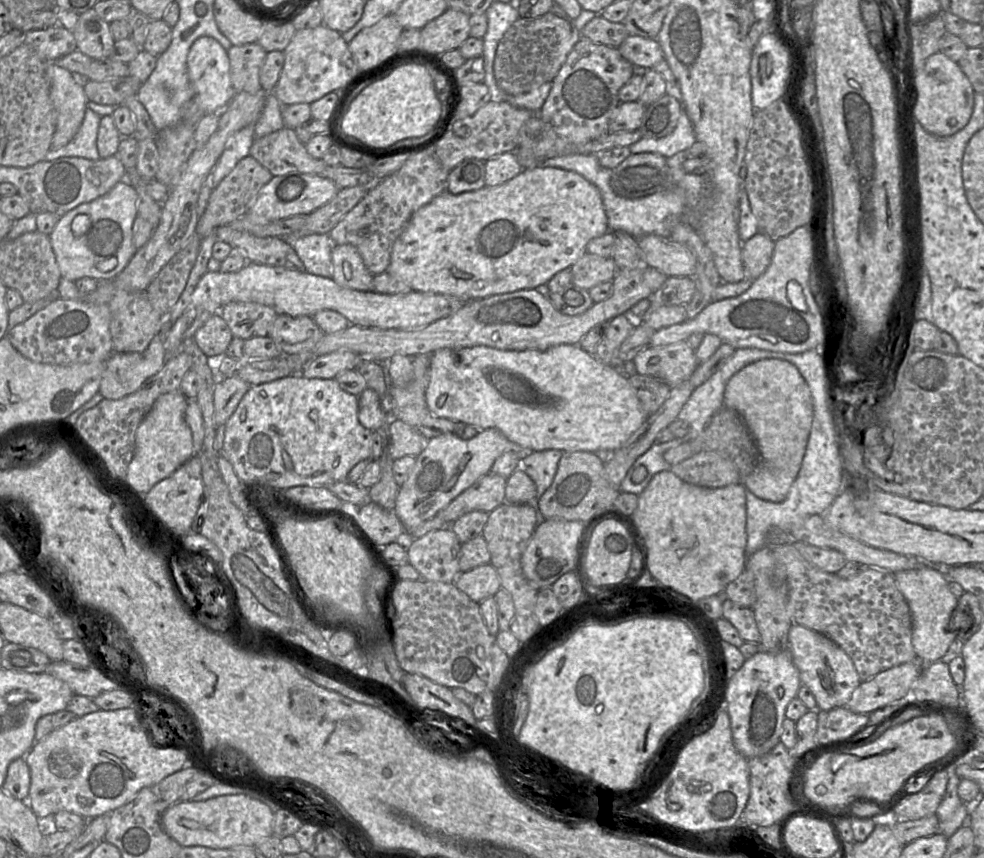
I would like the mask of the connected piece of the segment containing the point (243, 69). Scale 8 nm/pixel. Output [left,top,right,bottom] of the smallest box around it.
[228,42,267,94]

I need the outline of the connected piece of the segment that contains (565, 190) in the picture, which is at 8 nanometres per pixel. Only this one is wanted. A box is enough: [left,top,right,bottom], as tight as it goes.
[387,165,609,301]

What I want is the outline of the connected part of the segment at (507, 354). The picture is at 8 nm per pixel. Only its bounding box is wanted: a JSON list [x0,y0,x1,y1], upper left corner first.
[425,344,649,453]

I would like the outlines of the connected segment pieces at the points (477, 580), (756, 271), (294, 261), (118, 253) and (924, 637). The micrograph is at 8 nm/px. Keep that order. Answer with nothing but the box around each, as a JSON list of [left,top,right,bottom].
[[453,563,501,603],[742,232,775,280],[215,225,305,271],[49,180,138,280],[894,567,958,665]]

